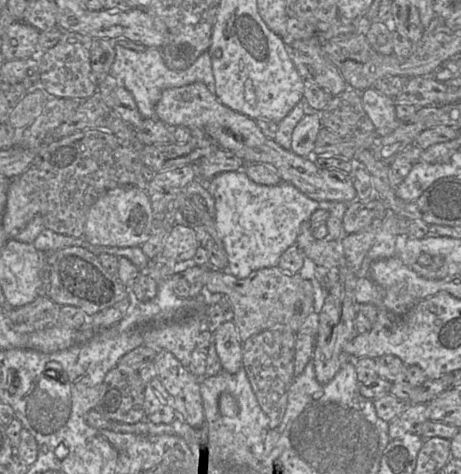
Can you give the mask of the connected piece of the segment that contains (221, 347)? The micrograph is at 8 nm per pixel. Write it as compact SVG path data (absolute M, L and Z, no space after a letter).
M233 322L221 324L213 332L213 346L220 358L222 371L234 373L242 368L242 344Z

